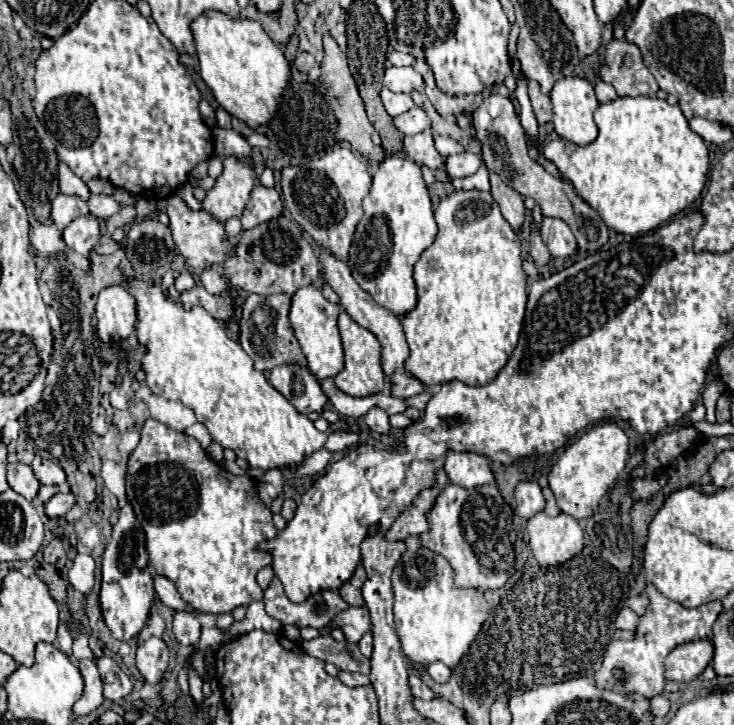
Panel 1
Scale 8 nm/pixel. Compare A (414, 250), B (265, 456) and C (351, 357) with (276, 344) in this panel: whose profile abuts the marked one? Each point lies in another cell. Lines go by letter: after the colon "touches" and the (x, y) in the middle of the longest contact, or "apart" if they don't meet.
A: apart
B: touches (251, 359)
C: apart

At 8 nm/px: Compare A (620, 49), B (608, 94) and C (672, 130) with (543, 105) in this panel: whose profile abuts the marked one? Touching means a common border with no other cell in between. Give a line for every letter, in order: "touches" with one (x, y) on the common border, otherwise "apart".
A: apart
B: apart
C: touches (531, 105)

